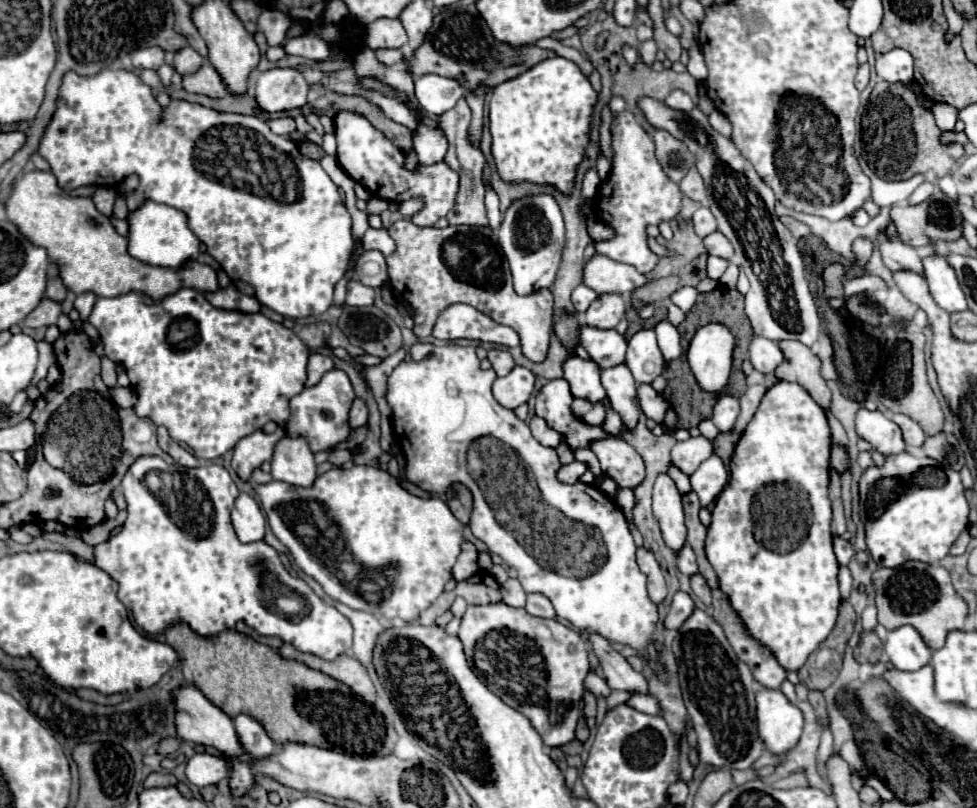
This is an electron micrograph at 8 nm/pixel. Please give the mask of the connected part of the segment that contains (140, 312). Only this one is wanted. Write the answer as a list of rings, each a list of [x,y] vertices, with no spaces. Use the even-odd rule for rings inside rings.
[[[181,288],[177,290],[173,296],[163,298],[157,304],[143,304],[141,296],[137,292],[125,294],[125,296],[117,296],[117,298],[99,298],[89,314],[89,322],[97,328],[97,332],[101,334],[101,341],[104,347],[105,356],[109,356],[113,362],[121,364],[131,380],[133,390],[137,392],[137,404],[135,404],[135,412],[141,418],[149,418],[151,422],[155,422],[157,426],[165,426],[169,430],[169,436],[175,442],[183,442],[187,444],[193,454],[201,460],[213,460],[223,456],[225,452],[233,450],[235,444],[243,438],[249,436],[251,432],[261,430],[267,422],[275,422],[277,426],[285,426],[287,418],[289,418],[289,398],[299,394],[303,390],[303,384],[307,380],[307,358],[309,358],[309,348],[293,334],[293,330],[287,330],[283,324],[277,324],[269,318],[265,318],[263,314],[241,314],[241,312],[229,312],[229,310],[219,310],[213,308],[207,298],[201,292],[195,292],[193,288]]]

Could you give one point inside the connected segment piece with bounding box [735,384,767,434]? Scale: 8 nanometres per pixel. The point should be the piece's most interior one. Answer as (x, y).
(750, 400)

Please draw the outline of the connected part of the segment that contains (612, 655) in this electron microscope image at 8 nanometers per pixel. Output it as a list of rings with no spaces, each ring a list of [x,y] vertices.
[[[583,632],[587,636],[587,642],[591,644],[591,650],[599,658],[599,664],[605,672],[605,680],[609,688],[613,690],[625,690],[633,694],[649,694],[649,684],[643,672],[635,672],[627,660],[615,652],[607,638],[599,636],[597,632]]]

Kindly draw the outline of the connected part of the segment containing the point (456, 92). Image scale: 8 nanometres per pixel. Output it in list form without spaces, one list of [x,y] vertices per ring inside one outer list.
[[[423,74],[421,78],[415,80],[415,96],[425,112],[439,116],[451,110],[455,102],[465,96],[465,88],[457,78]]]

